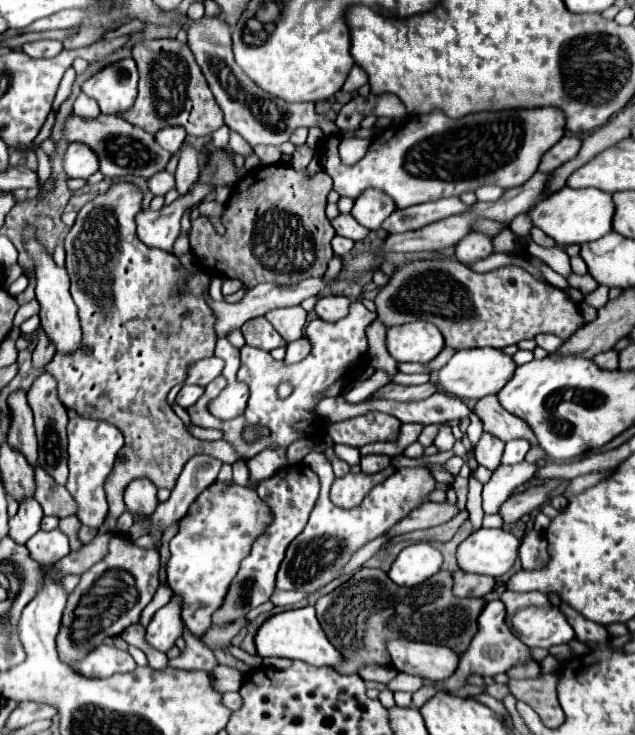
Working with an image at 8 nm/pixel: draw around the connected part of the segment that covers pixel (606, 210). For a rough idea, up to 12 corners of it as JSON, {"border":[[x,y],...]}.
{"border":[[563,187],[531,213],[557,243],[609,233],[615,205],[593,187]]}

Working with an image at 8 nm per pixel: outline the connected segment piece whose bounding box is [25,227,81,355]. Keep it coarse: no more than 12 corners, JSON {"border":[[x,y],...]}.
{"border":[[25,229],[41,327],[57,353],[81,343],[67,271]]}

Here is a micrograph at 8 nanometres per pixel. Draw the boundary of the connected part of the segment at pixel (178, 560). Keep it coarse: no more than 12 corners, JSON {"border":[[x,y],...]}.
{"border":[[207,487],[169,543],[191,635],[271,523],[255,489]]}

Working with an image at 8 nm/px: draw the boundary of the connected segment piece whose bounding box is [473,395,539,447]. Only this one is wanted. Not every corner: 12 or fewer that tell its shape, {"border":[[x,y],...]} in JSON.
{"border":[[495,395],[479,399],[473,411],[501,441],[527,439],[539,447],[523,419],[499,407]]}

